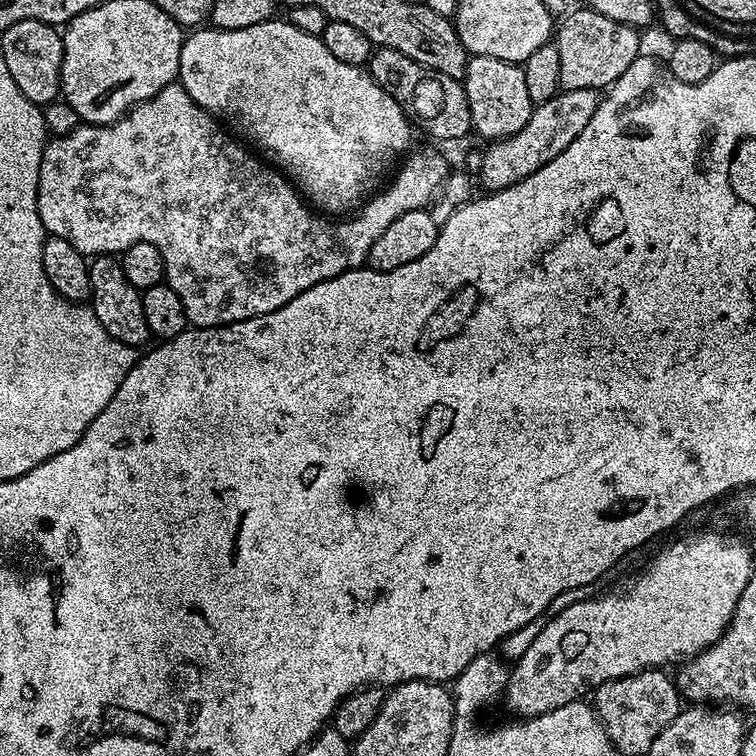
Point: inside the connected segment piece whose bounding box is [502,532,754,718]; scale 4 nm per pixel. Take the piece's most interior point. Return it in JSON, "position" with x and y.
{"position":[682,601]}

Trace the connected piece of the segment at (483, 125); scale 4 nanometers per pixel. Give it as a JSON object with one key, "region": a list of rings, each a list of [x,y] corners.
{"region":[[[469,55],[462,83],[470,106],[472,132],[480,135],[484,142],[504,140],[526,126],[534,105],[526,91],[526,74],[521,65],[502,58]]]}

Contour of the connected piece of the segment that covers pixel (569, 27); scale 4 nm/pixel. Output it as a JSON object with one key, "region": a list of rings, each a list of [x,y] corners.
{"region":[[[581,6],[577,12],[569,11],[560,21],[554,28],[554,42],[558,46],[561,89],[607,89],[618,78],[622,78],[622,74],[630,70],[630,62],[641,55],[641,33],[637,29],[614,22],[606,18],[606,14],[598,14],[590,7]]]}

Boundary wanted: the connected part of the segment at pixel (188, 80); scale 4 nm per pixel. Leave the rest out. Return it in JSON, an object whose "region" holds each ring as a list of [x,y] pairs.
{"region":[[[284,18],[258,22],[258,26],[246,26],[243,30],[200,26],[189,31],[180,55],[178,83],[202,110],[215,116],[233,133],[241,132],[236,134],[263,154],[269,165],[283,172],[313,209],[324,214],[355,213],[381,187],[380,179],[387,177],[397,161],[413,147],[412,121],[402,106],[374,82],[371,71],[359,64],[338,62],[326,50],[321,37],[298,30],[298,26]]]}

